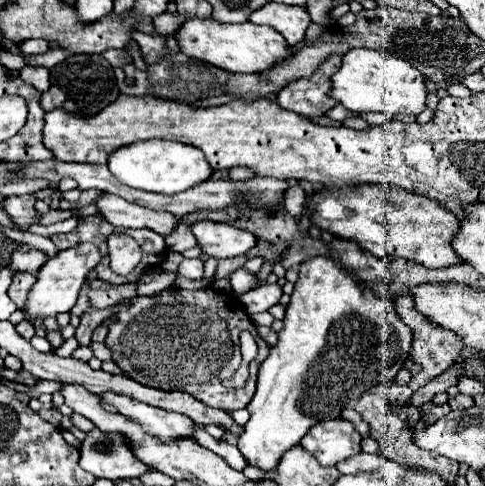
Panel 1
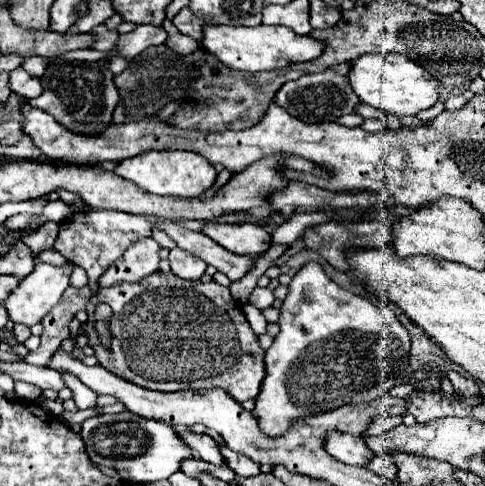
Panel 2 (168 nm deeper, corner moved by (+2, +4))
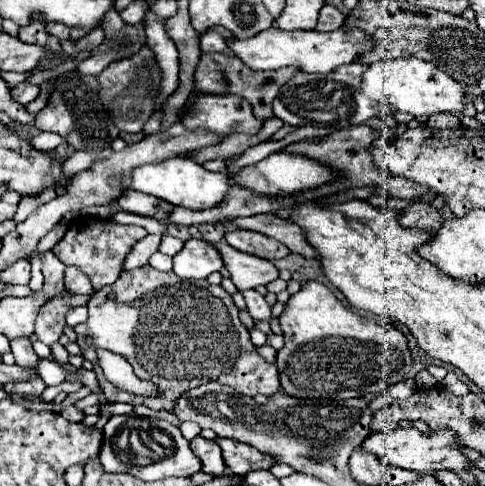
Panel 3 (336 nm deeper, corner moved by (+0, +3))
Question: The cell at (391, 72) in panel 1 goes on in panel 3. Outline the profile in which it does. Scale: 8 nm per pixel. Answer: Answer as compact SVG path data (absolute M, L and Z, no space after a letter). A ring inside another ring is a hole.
M394 58L370 64L362 74L362 92L376 102L386 100L396 110L410 112L416 118L438 112L462 114L466 104L466 86L422 58Z

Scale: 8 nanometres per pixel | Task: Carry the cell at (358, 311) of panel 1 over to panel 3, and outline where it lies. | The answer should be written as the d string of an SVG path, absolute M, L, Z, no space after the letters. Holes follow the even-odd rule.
M314 280L290 296L280 316L280 326L286 344L278 352L276 366L280 370L282 390L292 396L322 396L334 400L362 398L402 382L412 368L408 342L398 328L382 326L372 318L348 310L324 284Z

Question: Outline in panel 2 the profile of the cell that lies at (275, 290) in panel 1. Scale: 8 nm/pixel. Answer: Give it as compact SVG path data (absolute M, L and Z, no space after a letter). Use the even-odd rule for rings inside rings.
M256 287L252 293L250 293L250 299L248 299L252 305L256 305L258 309L266 309L274 303L274 293L272 289L268 287Z

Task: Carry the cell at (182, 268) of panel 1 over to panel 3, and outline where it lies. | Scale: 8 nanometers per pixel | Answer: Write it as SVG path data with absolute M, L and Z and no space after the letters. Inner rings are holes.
M188 240L184 248L172 258L172 270L182 280L198 280L208 278L212 272L220 272L224 268L222 254L218 248L206 240Z

